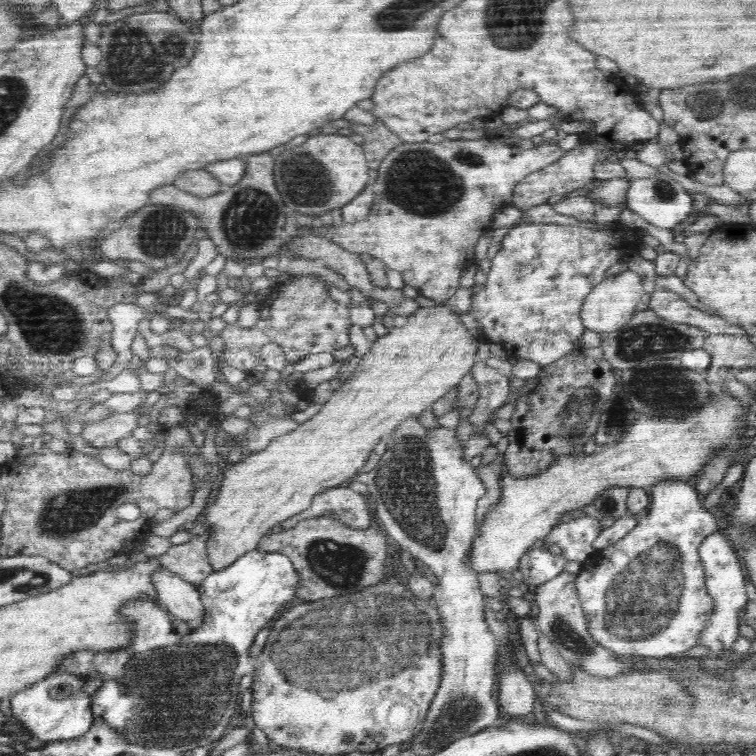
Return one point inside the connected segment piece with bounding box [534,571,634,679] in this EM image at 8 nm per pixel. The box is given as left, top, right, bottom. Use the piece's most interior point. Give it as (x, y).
(559, 616)

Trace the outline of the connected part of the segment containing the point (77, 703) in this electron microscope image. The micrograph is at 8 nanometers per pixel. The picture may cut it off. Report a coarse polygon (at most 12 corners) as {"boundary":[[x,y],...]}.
{"boundary":[[53,674],[11,698],[33,739],[75,739],[94,724],[100,678]]}

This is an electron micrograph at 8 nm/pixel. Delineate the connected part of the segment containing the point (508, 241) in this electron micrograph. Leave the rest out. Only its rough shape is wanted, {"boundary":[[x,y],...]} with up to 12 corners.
{"boundary":[[652,222],[521,223],[472,310],[542,368],[587,329],[585,299]]}

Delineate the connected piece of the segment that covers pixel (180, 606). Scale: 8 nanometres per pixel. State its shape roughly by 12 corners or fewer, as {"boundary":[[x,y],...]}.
{"boundary":[[164,567],[153,574],[159,603],[191,632],[204,625],[198,586]]}

